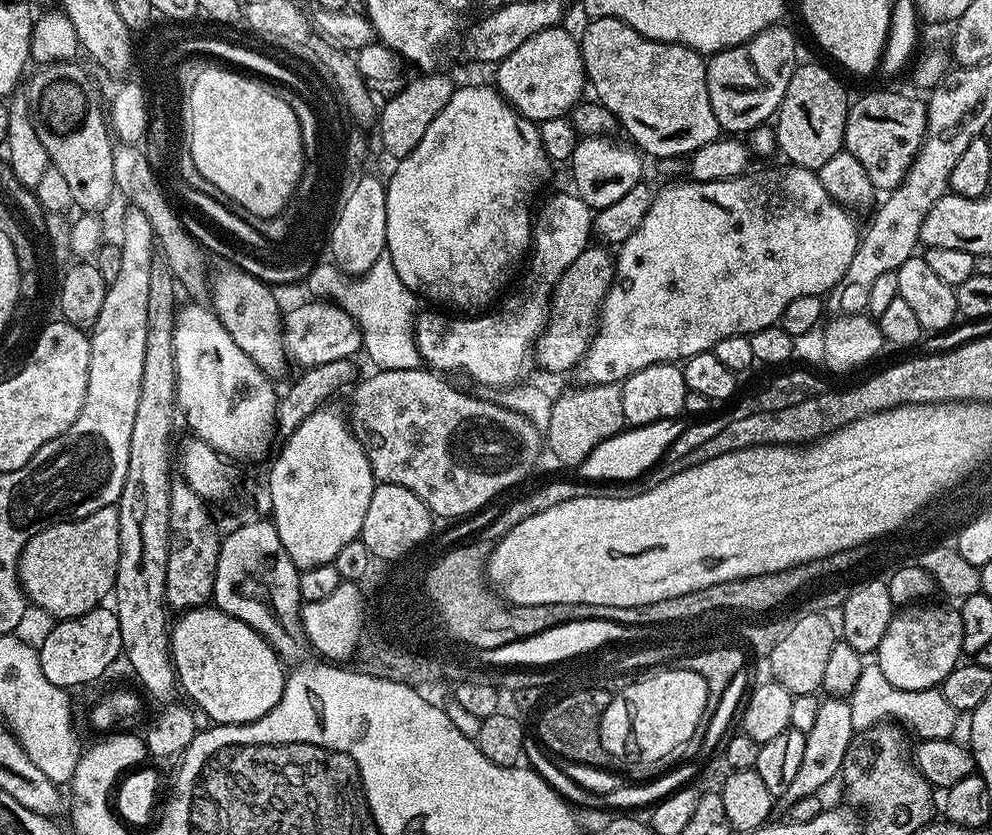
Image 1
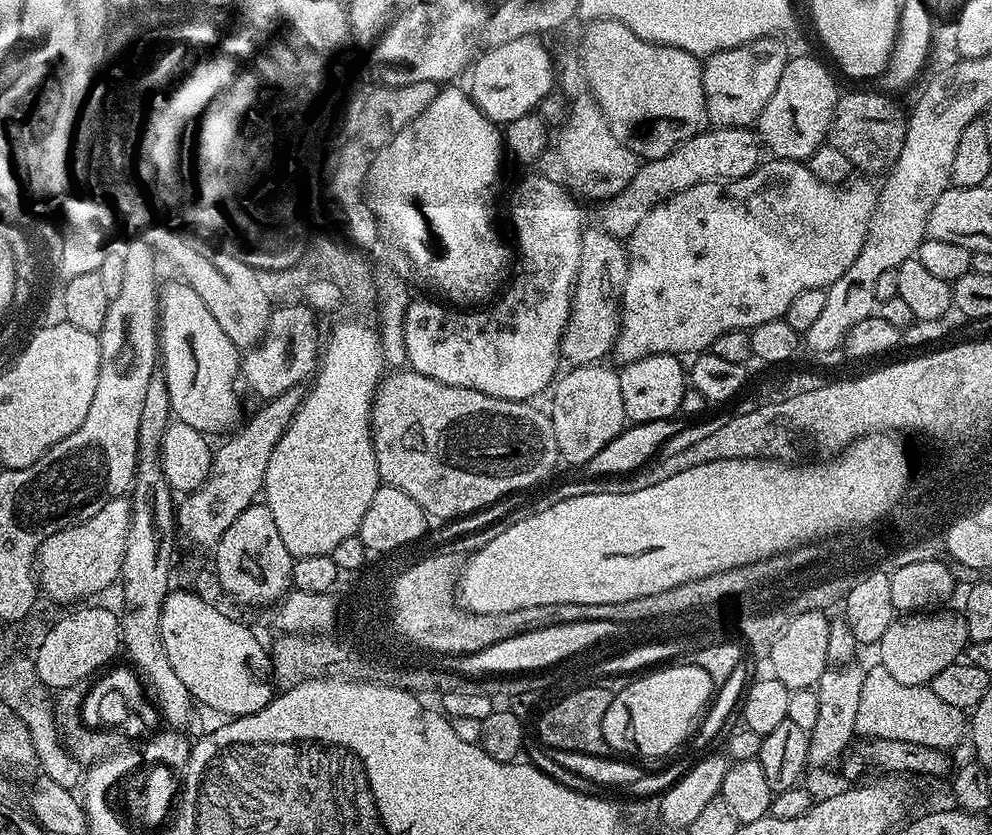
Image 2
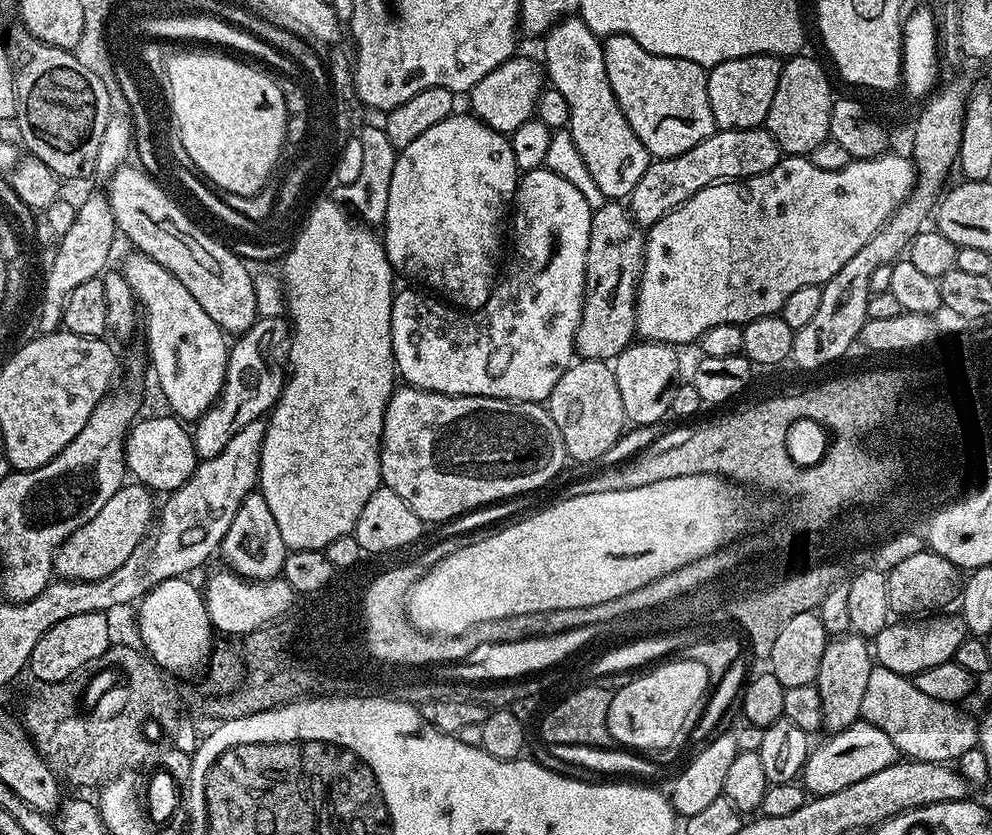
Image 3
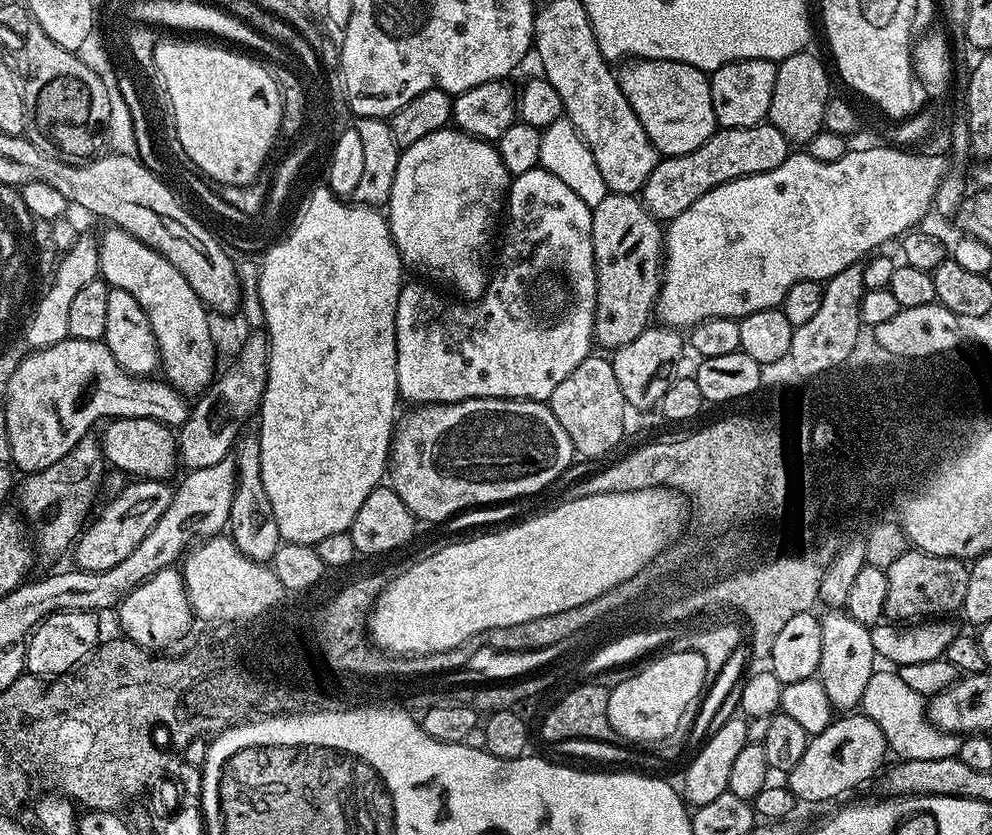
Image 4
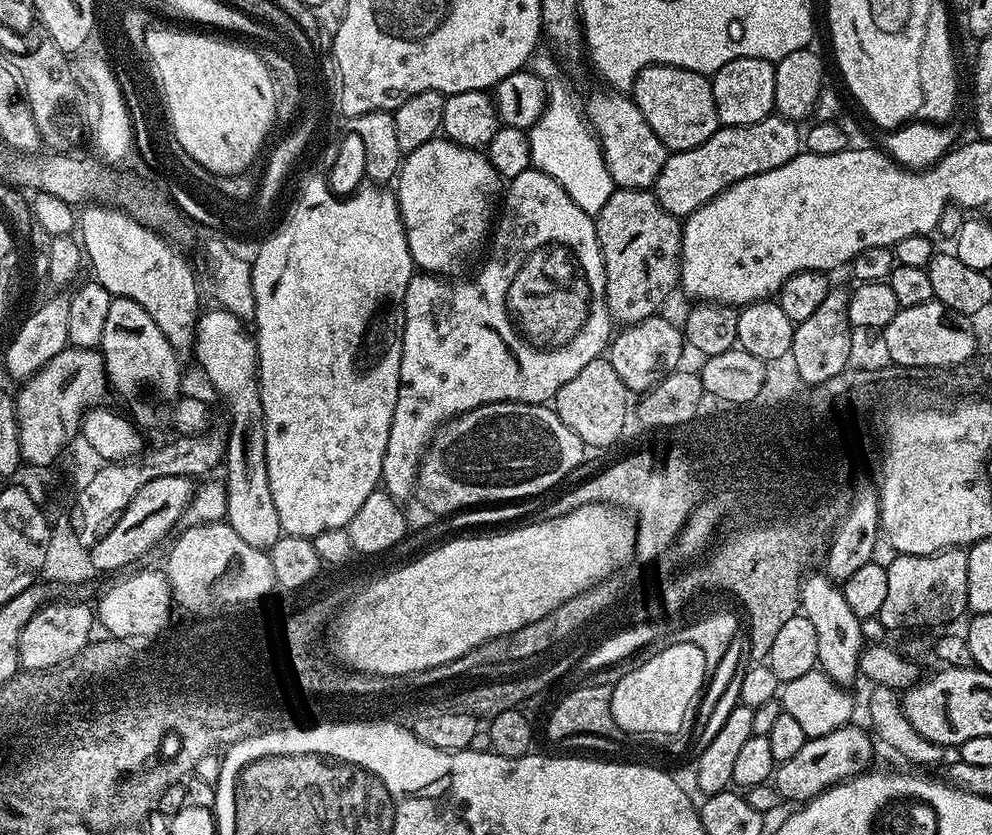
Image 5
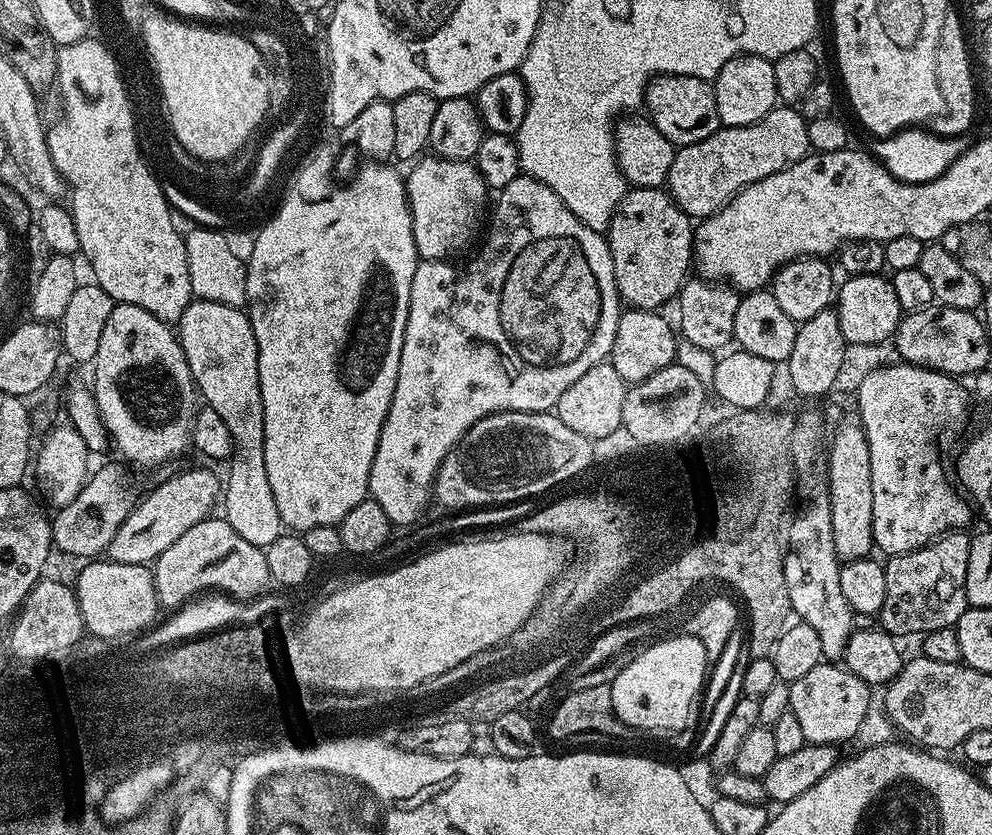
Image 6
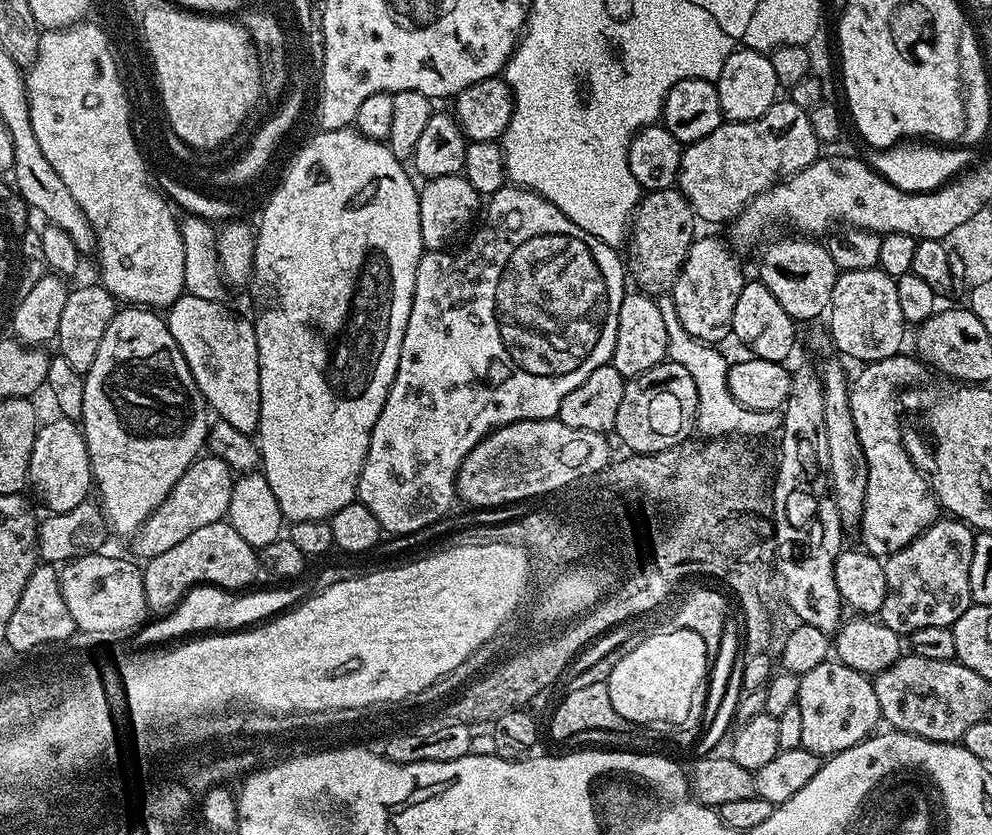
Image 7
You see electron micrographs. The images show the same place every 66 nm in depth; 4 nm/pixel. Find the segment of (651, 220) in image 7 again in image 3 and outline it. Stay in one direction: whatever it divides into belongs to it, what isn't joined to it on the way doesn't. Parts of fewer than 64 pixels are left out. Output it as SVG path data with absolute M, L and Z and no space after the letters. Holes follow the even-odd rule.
M606 202L595 209L590 222L590 246L586 250L586 278L584 306L576 331L575 355L582 360L615 361L633 343L636 336L636 290L640 286L640 272L644 268L645 233L632 219L632 213L620 202Z

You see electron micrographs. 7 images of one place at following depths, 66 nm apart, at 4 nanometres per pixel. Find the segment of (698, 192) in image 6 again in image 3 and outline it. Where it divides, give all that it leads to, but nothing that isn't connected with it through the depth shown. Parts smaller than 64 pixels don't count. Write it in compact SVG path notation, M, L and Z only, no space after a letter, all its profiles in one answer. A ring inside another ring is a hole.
M767 127L726 128L712 133L710 138L698 142L690 150L665 160L656 158L649 163L646 174L638 178L632 195L627 197L626 207L632 219L641 226L657 224L670 210L682 206L686 198L694 198L698 190L711 184L735 182L750 176L757 176L770 170L782 159L778 142Z

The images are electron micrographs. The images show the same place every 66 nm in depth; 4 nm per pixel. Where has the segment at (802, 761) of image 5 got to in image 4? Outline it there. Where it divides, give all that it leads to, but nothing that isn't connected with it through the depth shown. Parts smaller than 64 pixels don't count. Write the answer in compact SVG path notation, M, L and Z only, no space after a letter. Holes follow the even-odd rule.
M863 714L841 715L833 719L826 730L809 739L806 754L802 754L798 766L786 774L786 787L803 803L804 800L808 804L832 800L866 783L880 767L883 769L884 755L888 756L889 752L887 738L870 718Z

